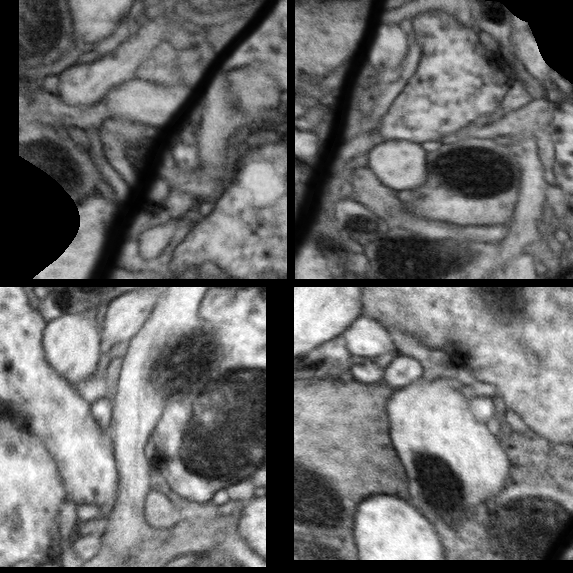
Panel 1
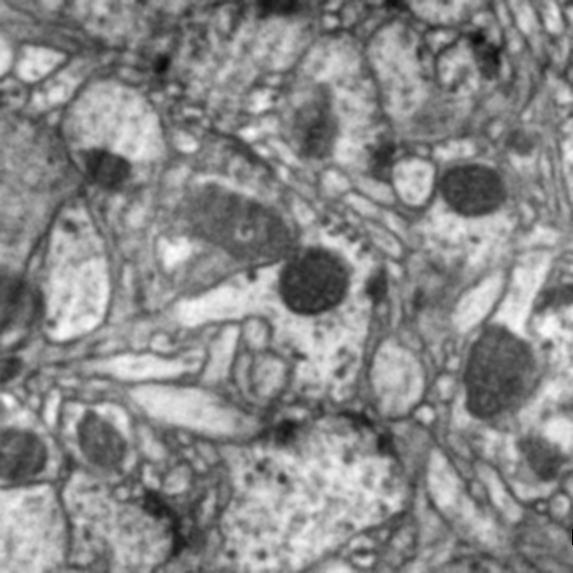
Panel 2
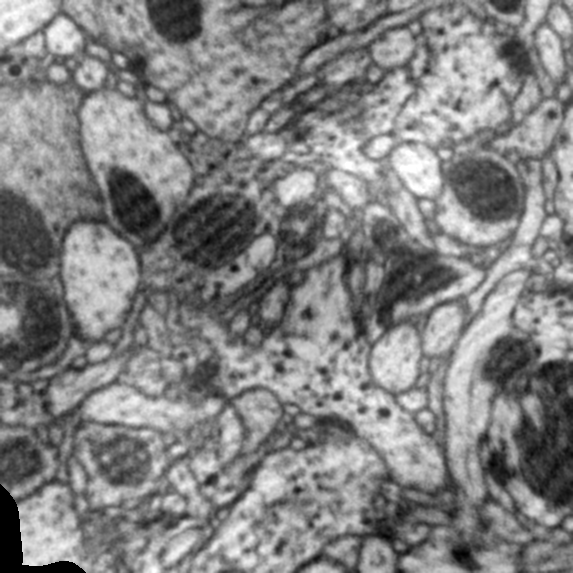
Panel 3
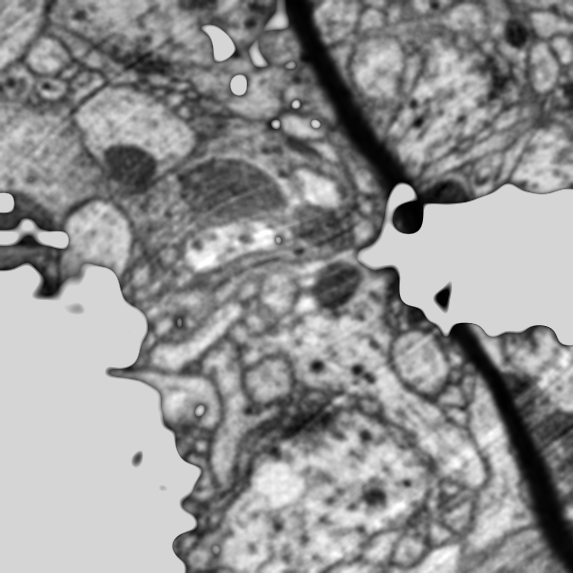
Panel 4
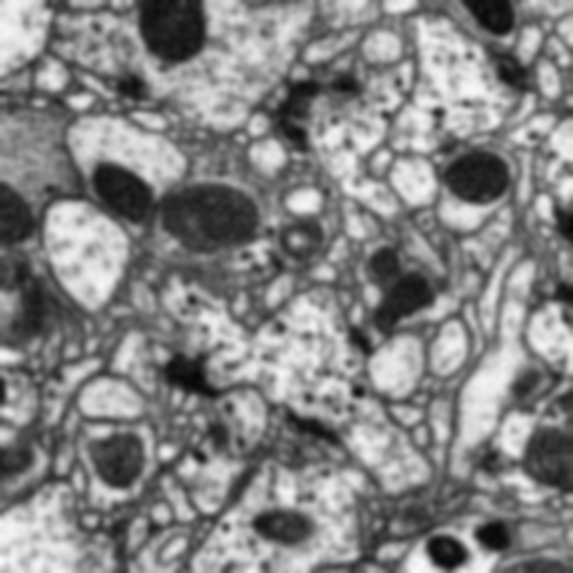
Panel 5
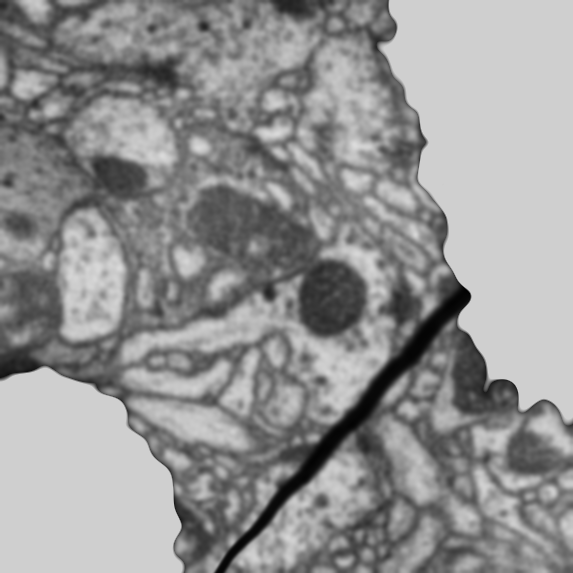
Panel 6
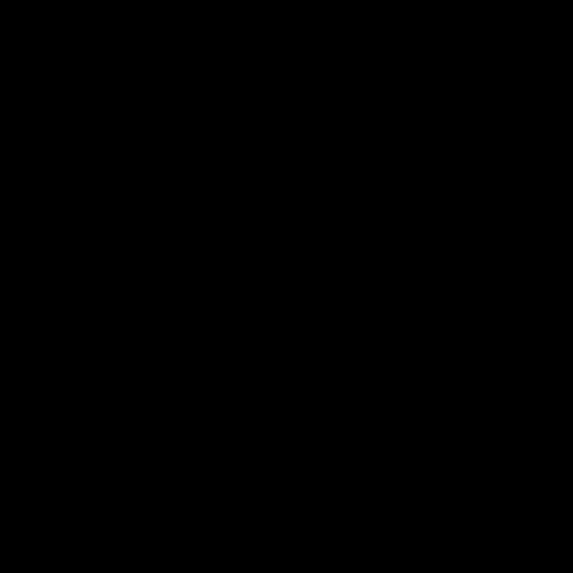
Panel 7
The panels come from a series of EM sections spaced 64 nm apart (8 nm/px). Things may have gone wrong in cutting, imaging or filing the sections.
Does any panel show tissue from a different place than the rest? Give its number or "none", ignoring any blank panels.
none

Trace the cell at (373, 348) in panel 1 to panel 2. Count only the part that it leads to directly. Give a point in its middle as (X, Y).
(33, 62)

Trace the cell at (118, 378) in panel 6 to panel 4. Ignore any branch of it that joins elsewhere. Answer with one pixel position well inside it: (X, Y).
(174, 358)

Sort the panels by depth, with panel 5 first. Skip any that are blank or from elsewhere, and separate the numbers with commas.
5, 3, 1, 4, 6, 2

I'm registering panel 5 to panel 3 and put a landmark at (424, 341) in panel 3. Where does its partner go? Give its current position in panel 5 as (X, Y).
(431, 355)

